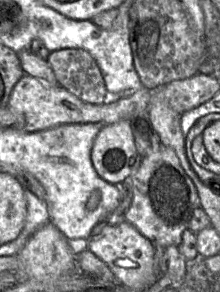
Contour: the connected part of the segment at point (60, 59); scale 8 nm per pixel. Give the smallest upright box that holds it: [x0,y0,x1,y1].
[48,48,109,104]

